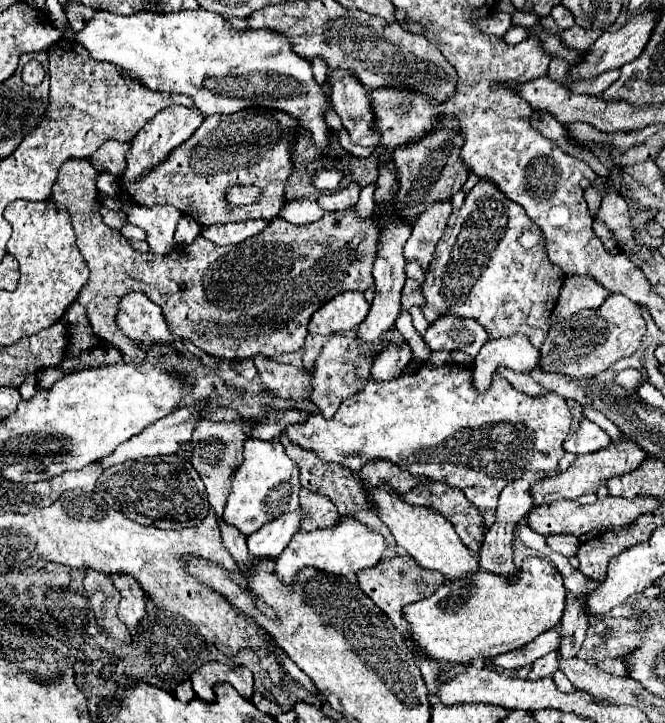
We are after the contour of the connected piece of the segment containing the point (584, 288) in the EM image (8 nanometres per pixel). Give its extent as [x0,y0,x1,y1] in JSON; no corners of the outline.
[551,276,607,326]

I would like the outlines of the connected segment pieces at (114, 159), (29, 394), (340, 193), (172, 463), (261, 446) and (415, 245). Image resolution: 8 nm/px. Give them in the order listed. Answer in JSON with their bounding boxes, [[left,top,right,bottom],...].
[[89,140,129,176],[19,374,37,400],[317,182,361,212],[95,454,209,530],[225,438,299,536],[405,202,451,272]]

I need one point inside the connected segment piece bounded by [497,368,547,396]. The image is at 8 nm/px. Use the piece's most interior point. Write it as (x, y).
(523, 382)

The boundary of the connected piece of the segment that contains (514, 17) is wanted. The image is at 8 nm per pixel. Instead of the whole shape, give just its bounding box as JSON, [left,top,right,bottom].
[511,12,539,28]

